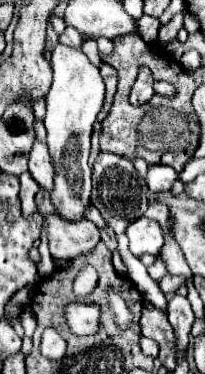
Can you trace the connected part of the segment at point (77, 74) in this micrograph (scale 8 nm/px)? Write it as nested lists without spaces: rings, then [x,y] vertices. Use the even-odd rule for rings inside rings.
[[[57,44],[51,56],[53,66],[53,86],[47,100],[47,116],[43,123],[47,128],[47,146],[55,166],[55,188],[51,200],[57,208],[57,214],[67,220],[83,218],[85,206],[91,196],[91,168],[87,166],[91,132],[97,120],[97,114],[103,108],[105,84],[99,68],[83,54],[81,48],[71,48]]]

